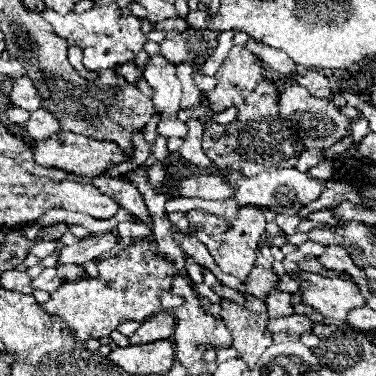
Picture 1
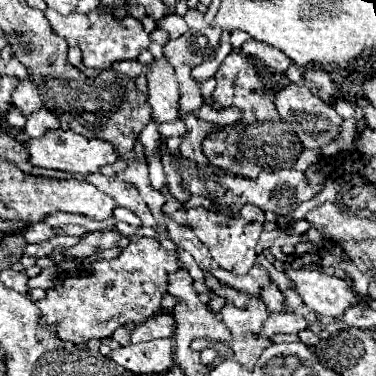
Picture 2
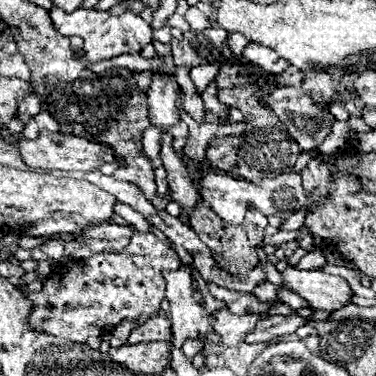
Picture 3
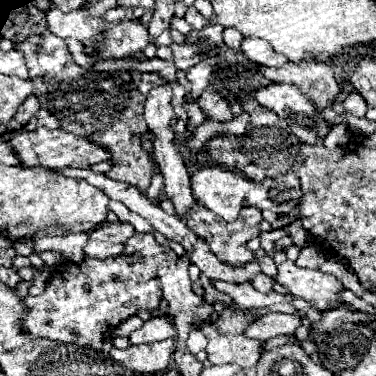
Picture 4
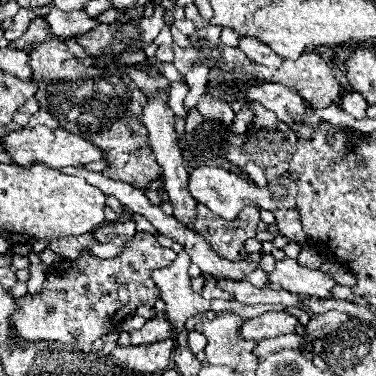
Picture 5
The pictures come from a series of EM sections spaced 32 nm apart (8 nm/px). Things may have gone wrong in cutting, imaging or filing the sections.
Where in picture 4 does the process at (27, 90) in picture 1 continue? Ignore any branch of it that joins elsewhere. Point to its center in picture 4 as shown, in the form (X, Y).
(27, 111)

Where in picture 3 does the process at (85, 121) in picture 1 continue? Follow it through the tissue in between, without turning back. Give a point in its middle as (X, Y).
(113, 110)

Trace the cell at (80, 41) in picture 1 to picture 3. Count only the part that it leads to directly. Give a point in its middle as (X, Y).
(105, 36)

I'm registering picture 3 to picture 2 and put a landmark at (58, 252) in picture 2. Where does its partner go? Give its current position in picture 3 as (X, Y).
(58, 246)

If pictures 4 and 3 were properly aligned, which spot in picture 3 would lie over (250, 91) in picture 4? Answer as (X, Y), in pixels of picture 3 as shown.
(250, 95)

